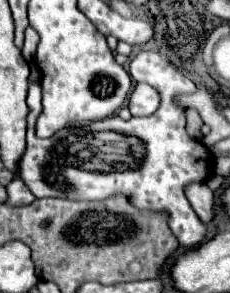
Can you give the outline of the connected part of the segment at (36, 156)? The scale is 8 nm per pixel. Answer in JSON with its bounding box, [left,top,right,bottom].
[19,50,213,248]

